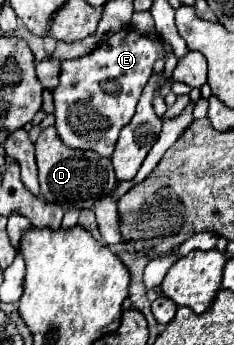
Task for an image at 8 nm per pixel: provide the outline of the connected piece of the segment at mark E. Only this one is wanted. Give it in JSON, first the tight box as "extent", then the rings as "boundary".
{"extent":[53,28,161,158],"boundary":[[[125,28],[113,34],[105,44],[99,44],[93,52],[75,60],[63,60],[59,84],[53,88],[59,138],[69,148],[95,150],[99,156],[109,158],[115,150],[119,130],[133,118],[139,96],[153,74],[153,64],[161,56],[161,44],[155,44],[133,28]]]}

